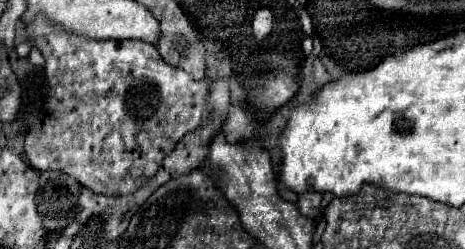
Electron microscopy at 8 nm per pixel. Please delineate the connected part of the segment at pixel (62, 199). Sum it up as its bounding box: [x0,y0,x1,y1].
[37,170,81,232]

